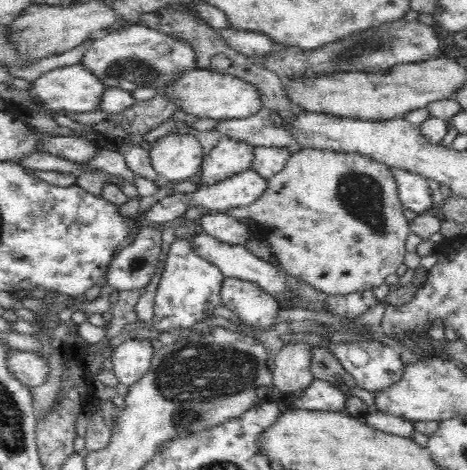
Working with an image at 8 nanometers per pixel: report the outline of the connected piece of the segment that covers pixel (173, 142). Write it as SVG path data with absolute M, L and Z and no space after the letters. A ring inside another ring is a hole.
M169 134L152 145L149 157L161 180L177 183L197 179L204 152L194 135Z

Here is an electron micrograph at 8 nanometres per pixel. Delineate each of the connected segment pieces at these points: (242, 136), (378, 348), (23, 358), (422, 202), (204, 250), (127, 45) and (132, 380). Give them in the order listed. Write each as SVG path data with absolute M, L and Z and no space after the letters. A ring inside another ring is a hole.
M266 106L246 118L231 118L218 121L213 128L219 136L224 136L236 142L244 142L251 147L288 147L295 144L294 137L282 129L274 127L268 116L273 113Z
M380 342L342 343L332 347L331 350L340 359L348 374L357 380L357 386L372 394L384 396L385 390L398 384L404 376L406 361L401 352Z
M10 351L4 360L4 365L12 378L28 388L44 384L48 376L48 369L44 361L34 351Z
M392 169L391 173L396 181L398 199L403 204L403 209L424 213L432 207L433 201L428 179L402 169Z
M200 231L189 232L190 247L200 258L214 264L226 278L238 278L239 280L256 282L260 287L267 290L273 297L282 294L285 286L285 276L278 270L275 270L269 262L252 255L245 249L244 245L230 245L224 242L219 242L216 238Z
M130 25L113 31L103 38L92 40L83 51L80 65L98 78L102 86L130 92L142 87L160 90L164 84L176 78L178 70L192 70L196 67L194 49L189 43L146 25ZM162 43L171 45L171 53L161 55L156 52L155 47Z
M127 338L111 354L112 371L122 384L131 387L148 374L152 366L153 354L153 347L148 339Z

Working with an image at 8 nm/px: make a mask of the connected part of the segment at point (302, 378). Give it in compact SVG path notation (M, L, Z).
M300 344L284 346L275 356L272 386L285 394L304 392L315 379L308 367L309 350Z

